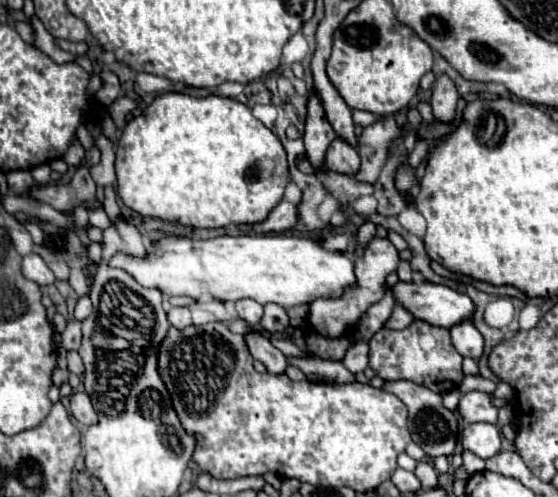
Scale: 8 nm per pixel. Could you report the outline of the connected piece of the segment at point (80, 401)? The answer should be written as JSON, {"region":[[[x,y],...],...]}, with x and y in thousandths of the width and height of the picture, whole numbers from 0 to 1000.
{"region":[[[133,791],[125,795],[125,831],[151,855],[168,855],[176,851],[172,827],[161,811],[161,799],[154,791]]]}

